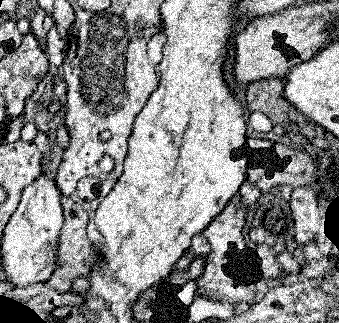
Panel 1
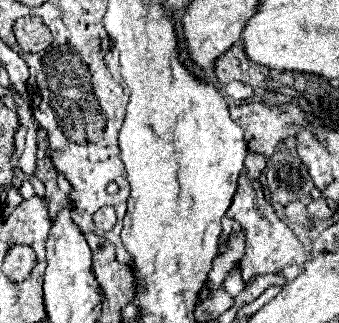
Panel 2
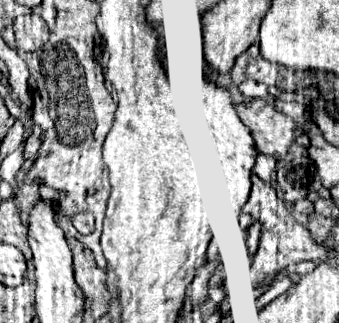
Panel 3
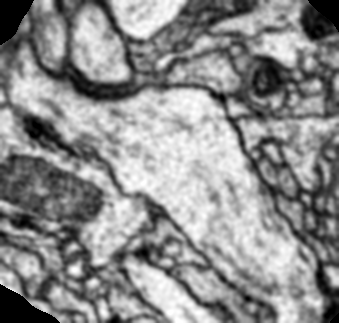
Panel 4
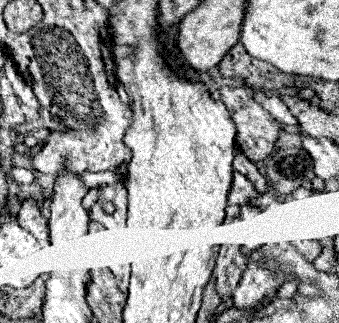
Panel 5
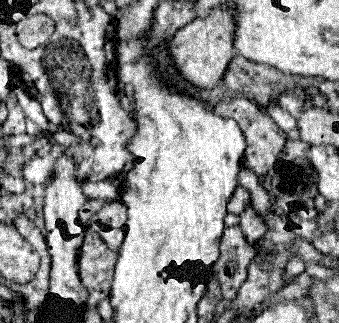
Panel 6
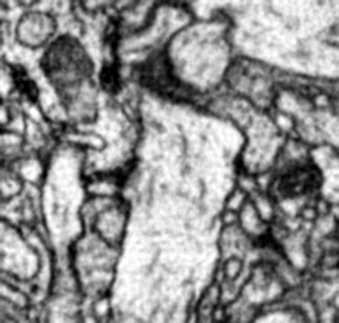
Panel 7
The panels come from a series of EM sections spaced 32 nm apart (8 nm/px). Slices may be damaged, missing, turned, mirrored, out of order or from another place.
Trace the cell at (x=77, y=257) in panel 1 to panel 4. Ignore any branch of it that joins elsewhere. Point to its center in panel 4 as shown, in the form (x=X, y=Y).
(x=207, y=286)

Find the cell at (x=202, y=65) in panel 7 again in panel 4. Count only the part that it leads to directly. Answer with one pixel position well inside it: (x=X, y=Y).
(x=98, y=55)

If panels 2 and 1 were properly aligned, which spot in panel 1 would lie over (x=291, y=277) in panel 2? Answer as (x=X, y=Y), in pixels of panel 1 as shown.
(x=237, y=315)

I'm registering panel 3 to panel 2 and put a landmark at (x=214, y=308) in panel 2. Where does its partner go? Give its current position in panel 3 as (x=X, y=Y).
(x=197, y=314)

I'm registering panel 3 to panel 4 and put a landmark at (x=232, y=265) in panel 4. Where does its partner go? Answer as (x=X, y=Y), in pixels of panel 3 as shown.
(x=114, y=284)

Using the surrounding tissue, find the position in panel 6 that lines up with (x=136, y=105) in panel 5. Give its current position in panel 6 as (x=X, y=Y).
(x=136, y=108)

